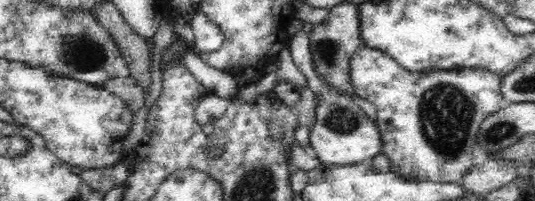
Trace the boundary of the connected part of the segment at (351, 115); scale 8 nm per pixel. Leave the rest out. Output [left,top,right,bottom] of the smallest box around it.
[288,29,383,166]

